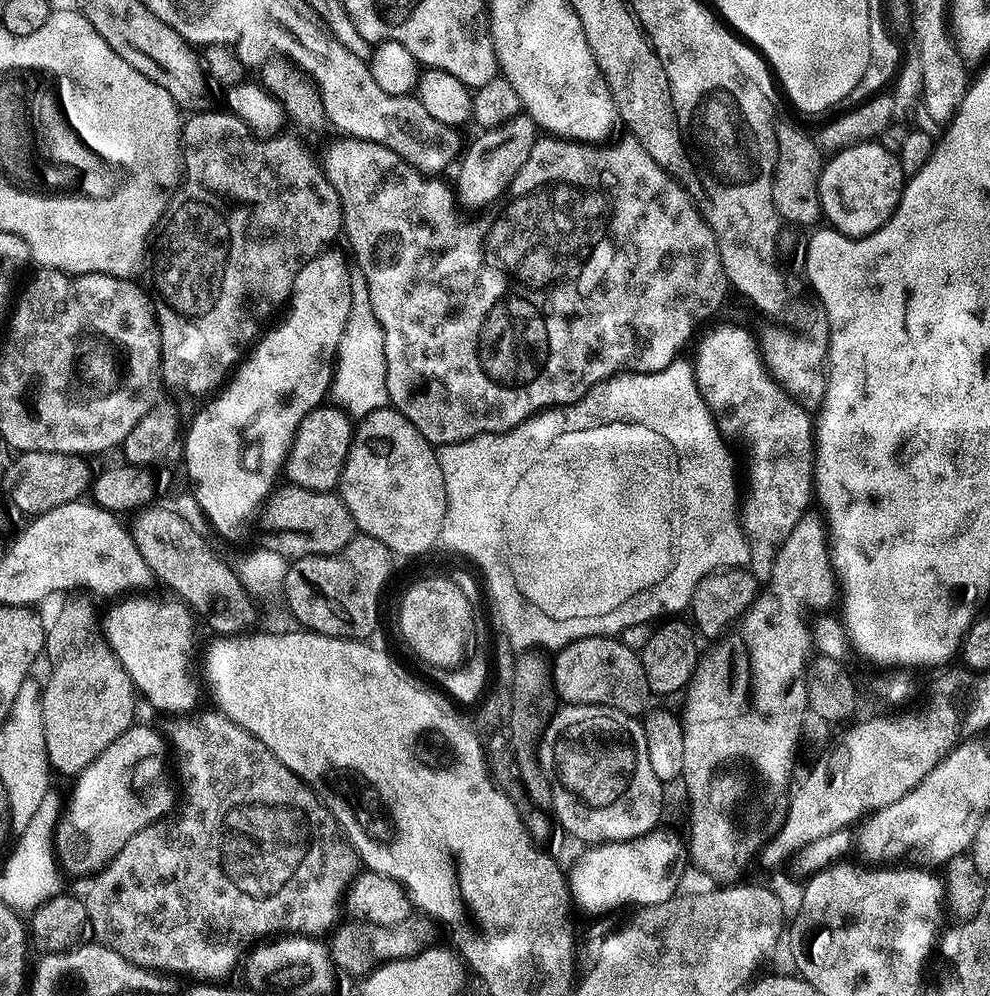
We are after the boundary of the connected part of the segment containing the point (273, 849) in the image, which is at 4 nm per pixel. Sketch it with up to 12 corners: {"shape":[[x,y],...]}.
{"shape":[[217,711],[173,719],[188,797],[97,871],[99,943],[226,975],[322,934],[358,860]]}

